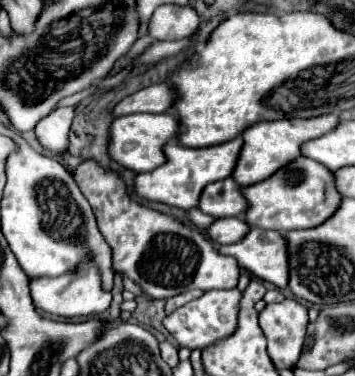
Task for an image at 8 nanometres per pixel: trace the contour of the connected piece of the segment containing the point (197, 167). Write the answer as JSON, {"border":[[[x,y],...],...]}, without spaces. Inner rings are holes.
{"border":[[[237,136],[225,144],[217,144],[217,146],[209,146],[209,148],[187,148],[177,142],[167,144],[165,146],[167,162],[161,168],[155,168],[153,172],[139,174],[135,180],[135,190],[139,196],[155,200],[155,202],[163,202],[163,204],[177,206],[183,210],[195,208],[199,204],[201,192],[207,184],[217,182],[217,180],[225,180],[233,174],[241,146],[243,146],[241,136]]]}

